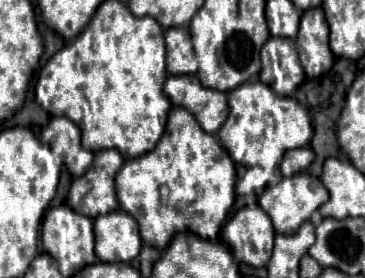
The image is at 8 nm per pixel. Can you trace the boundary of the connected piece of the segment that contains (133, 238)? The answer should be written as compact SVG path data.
M123 210L101 214L93 220L95 254L101 262L129 262L141 250L141 234L135 218Z

